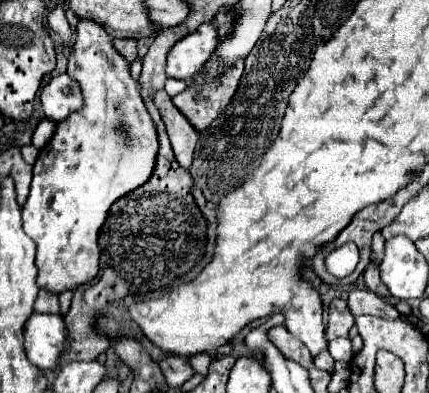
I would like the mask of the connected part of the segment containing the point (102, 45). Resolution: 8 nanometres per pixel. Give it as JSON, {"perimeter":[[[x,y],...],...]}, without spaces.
{"perimeter":[[[81,18],[77,40],[69,56],[69,76],[81,84],[85,106],[57,124],[51,142],[41,148],[33,168],[31,194],[23,206],[23,230],[37,244],[37,284],[57,294],[93,280],[99,272],[97,236],[111,204],[149,180],[157,156],[155,124],[139,94],[139,84],[129,72],[129,62],[115,50],[111,36],[93,18]]]}

